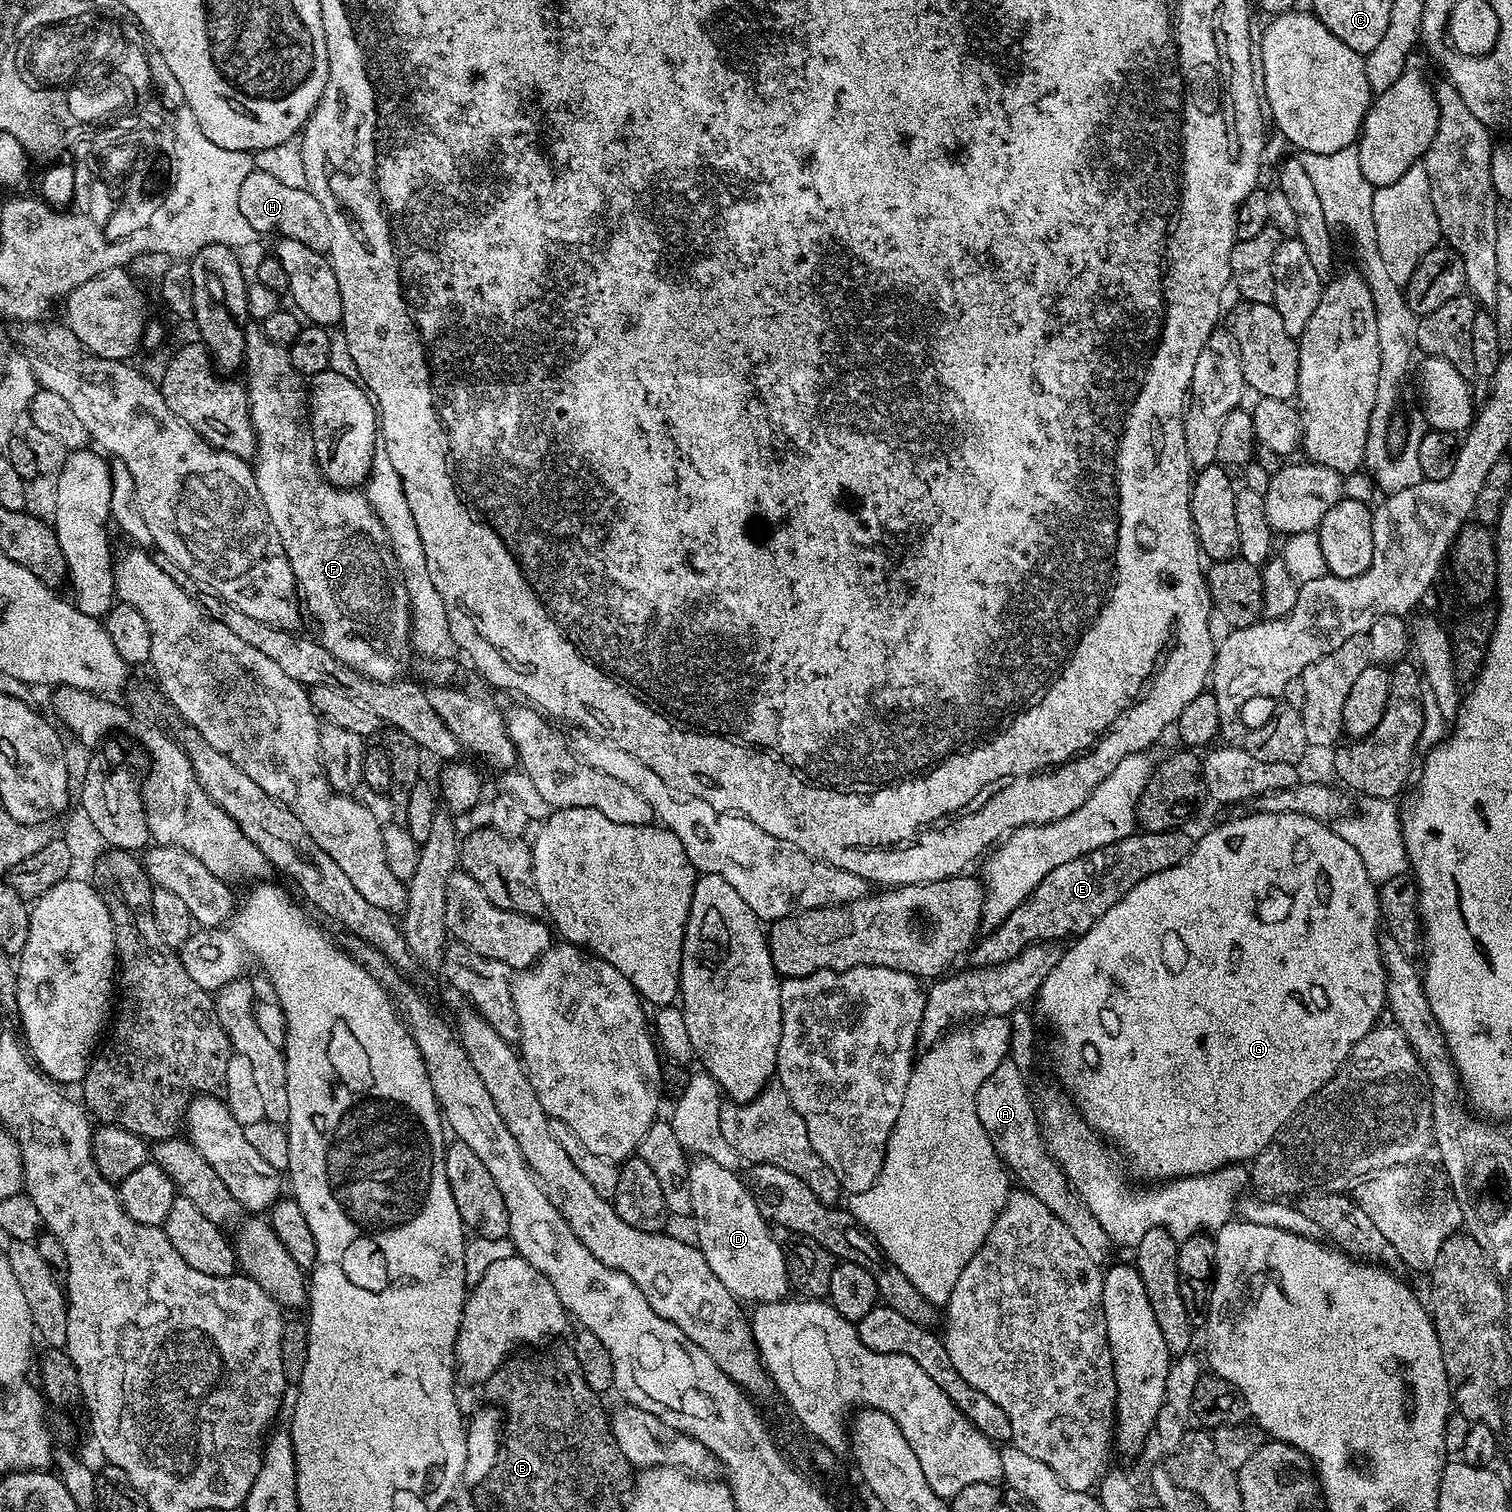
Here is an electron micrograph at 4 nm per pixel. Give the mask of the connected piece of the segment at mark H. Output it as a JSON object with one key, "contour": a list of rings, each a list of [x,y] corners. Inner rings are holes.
{"contour":[[[255,170],[248,175],[246,182],[242,182],[242,190],[238,190],[238,210],[242,210],[246,222],[254,226],[257,234],[264,232],[277,232],[277,237],[286,239],[297,239],[305,246],[312,247],[320,253],[327,253],[332,239],[330,238],[330,222],[326,222],[326,213],[322,211],[322,205],[318,203],[318,198],[307,188],[295,188],[294,186],[285,186],[278,182],[278,178],[270,178],[270,174],[257,172]]]}

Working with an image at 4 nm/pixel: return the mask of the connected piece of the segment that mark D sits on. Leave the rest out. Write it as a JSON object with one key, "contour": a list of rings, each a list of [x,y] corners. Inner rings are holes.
{"contour":[[[705,1156],[693,1159],[688,1166],[688,1189],[690,1190],[691,1219],[696,1219],[695,1247],[704,1256],[706,1266],[714,1270],[718,1282],[730,1290],[730,1294],[741,1302],[752,1300],[753,1305],[773,1304],[789,1295],[788,1271],[784,1261],[784,1249],[776,1239],[764,1215],[758,1210],[754,1198],[748,1192],[743,1179],[733,1169],[718,1166],[716,1162]]]}

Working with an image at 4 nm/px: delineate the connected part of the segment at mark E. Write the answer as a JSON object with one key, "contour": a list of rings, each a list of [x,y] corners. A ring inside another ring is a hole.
{"contour":[[[1140,830],[1112,845],[1102,846],[1063,863],[1046,874],[1027,900],[1017,906],[999,927],[989,931],[984,941],[981,939],[971,949],[971,963],[978,968],[1005,964],[1016,959],[1029,945],[1064,942],[1083,936],[1094,922],[1098,922],[1098,918],[1102,918],[1102,914],[1106,914],[1106,910],[1110,910],[1110,906],[1117,904],[1135,884],[1142,882],[1142,878],[1182,863],[1191,854],[1193,843],[1193,837],[1188,837],[1184,830]]]}

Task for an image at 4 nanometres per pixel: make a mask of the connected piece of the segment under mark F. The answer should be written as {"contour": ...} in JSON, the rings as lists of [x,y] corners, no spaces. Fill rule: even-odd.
{"contour":[[[249,327],[246,332],[244,362],[246,373],[248,372],[248,419],[250,428],[256,431],[257,461],[255,460],[254,471],[258,494],[262,494],[266,514],[270,514],[274,530],[278,530],[278,538],[282,538],[282,550],[286,550],[290,570],[294,570],[303,611],[307,615],[309,612],[313,622],[320,627],[318,639],[324,649],[334,654],[334,658],[338,658],[347,668],[353,668],[361,676],[367,676],[369,680],[395,682],[405,675],[404,660],[400,656],[410,652],[412,611],[386,530],[363,491],[335,488],[320,473],[320,467],[316,465],[312,433],[306,427],[310,416],[310,392],[305,377],[294,370],[287,347],[271,344],[259,327]],[[363,636],[369,636],[373,645],[367,644]],[[383,644],[392,656],[380,656],[376,648]]]}

